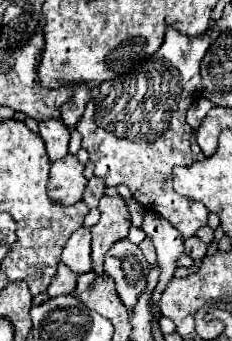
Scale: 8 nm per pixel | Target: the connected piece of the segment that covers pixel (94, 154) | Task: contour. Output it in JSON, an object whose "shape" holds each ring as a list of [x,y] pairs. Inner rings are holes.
{"shape":[[[167,28],[163,44],[153,56],[121,78],[107,80],[99,86],[77,130],[83,136],[81,146],[95,164],[95,176],[103,178],[105,186],[125,184],[145,210],[157,212],[161,218],[169,220],[183,238],[191,238],[199,228],[207,226],[209,210],[199,202],[181,198],[173,190],[171,170],[179,164],[193,164],[189,148],[193,130],[185,122],[185,112],[203,92],[200,62],[211,40],[207,44],[195,42],[189,46],[183,38],[171,40],[171,32],[175,30]]]}

